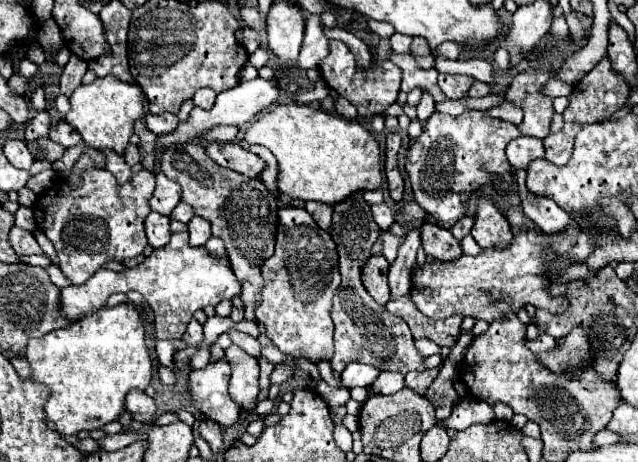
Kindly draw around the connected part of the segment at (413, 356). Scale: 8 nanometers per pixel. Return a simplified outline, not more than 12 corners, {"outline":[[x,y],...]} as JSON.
{"outline":[[364,191],[334,205],[342,283],[332,371],[424,371],[400,317],[370,299],[362,263],[380,237]]}

